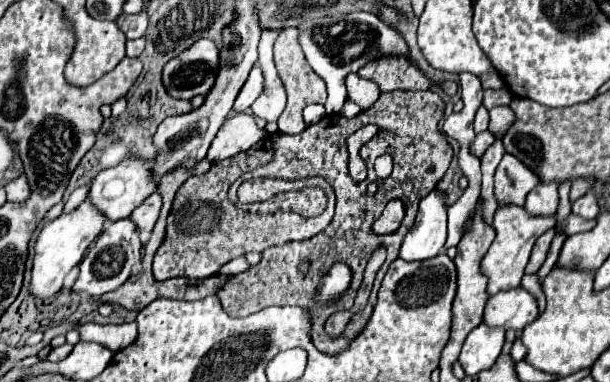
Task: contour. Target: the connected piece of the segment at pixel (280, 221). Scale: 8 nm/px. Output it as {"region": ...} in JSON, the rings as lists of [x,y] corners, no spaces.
{"region":[[[269,137],[257,141],[249,151],[237,153],[235,157],[223,159],[221,163],[213,163],[211,169],[203,175],[189,177],[177,191],[173,209],[167,217],[167,237],[153,259],[153,275],[159,281],[171,277],[189,277],[189,279],[205,279],[219,273],[219,269],[235,257],[257,251],[263,253],[267,247],[283,245],[289,241],[311,239],[314,234],[321,233],[331,222],[336,197],[332,186],[320,176],[307,177],[293,181],[293,189],[319,186],[325,190],[328,198],[327,208],[317,217],[301,217],[294,212],[250,213],[235,207],[229,197],[229,185],[247,171],[253,171],[259,165],[265,165],[273,159],[273,141]]]}

